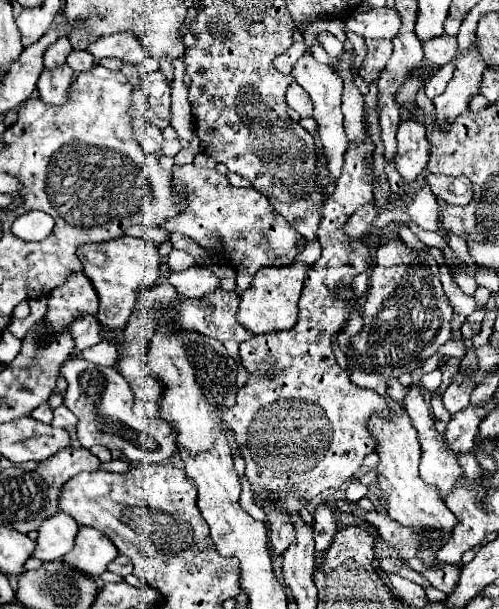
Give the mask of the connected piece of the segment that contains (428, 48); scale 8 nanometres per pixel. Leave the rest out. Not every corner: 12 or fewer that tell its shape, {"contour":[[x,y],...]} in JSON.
{"contour":[[456,37],[424,41],[424,57],[434,69],[450,63],[458,51]]}

